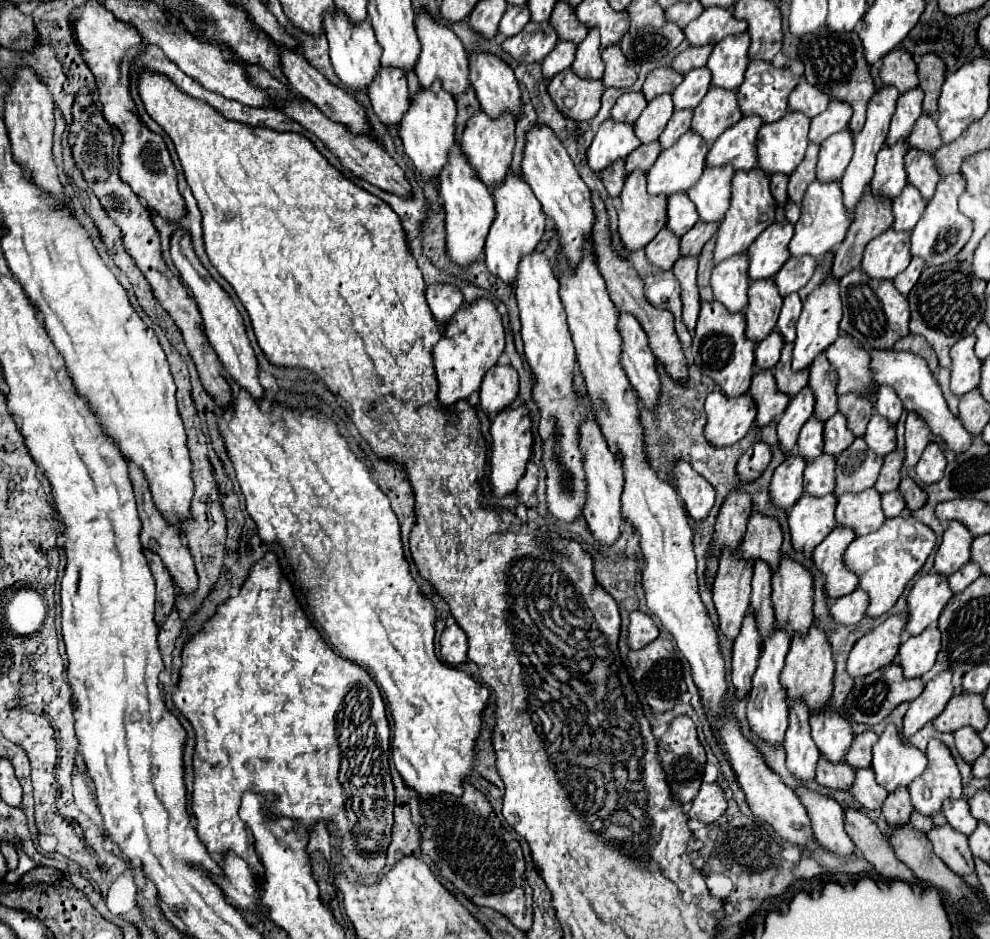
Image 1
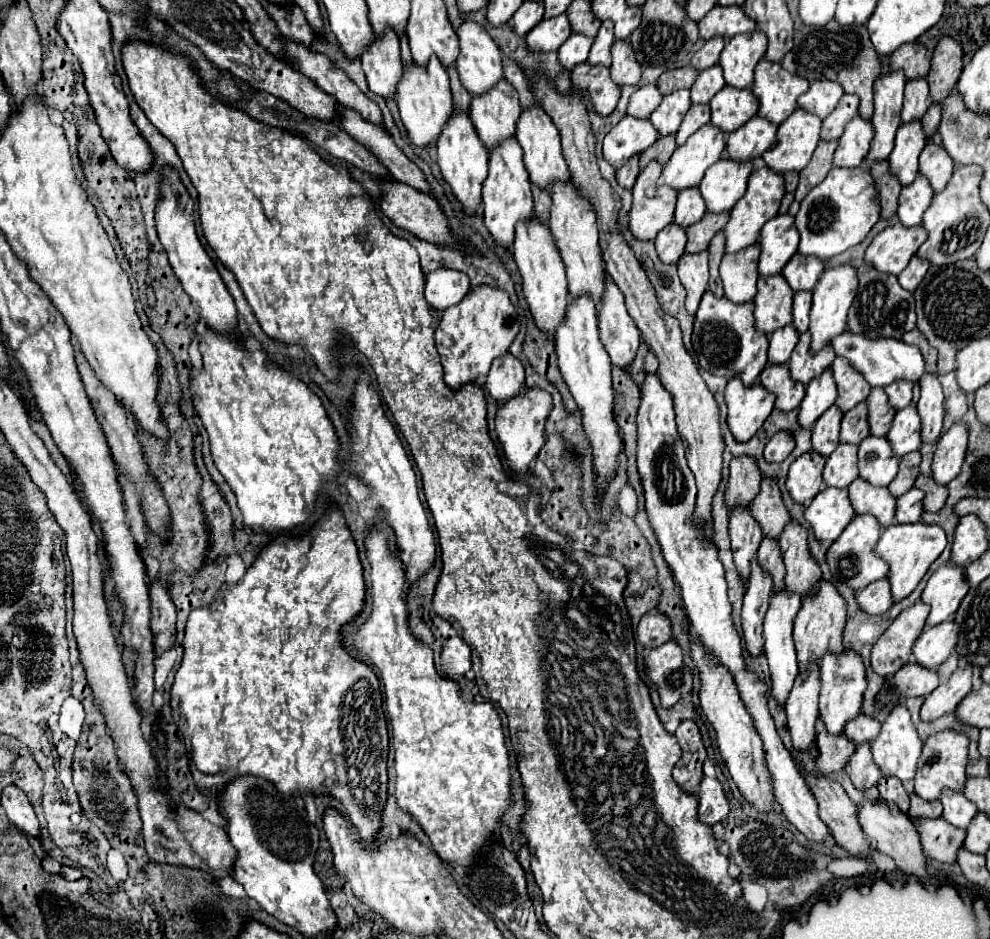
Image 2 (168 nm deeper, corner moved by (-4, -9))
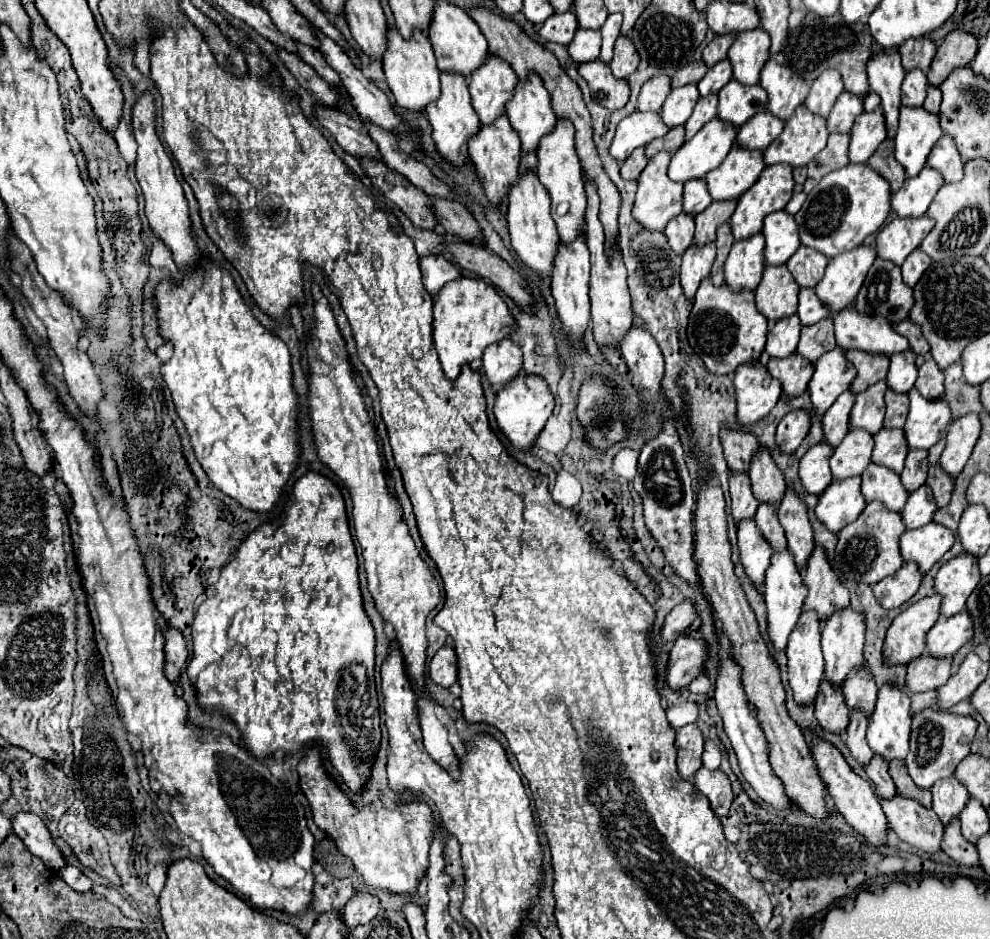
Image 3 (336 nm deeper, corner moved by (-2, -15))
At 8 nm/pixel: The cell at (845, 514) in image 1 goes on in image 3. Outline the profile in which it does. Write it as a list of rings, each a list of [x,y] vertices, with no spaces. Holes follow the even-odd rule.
[[[870,463],[862,473],[862,493],[868,501],[882,501],[890,511],[902,511],[908,491],[900,483],[900,475],[888,471],[888,467],[880,467]]]

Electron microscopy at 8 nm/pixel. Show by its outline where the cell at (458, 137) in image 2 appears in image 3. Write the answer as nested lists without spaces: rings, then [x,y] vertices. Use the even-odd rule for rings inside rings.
[[[442,71],[440,73],[440,85],[442,85],[440,97],[426,107],[428,121],[432,123],[432,129],[434,129],[432,137],[436,141],[436,147],[440,151],[440,155],[446,161],[450,161],[454,165],[464,165],[466,155],[462,153],[462,145],[466,145],[468,137],[472,137],[472,133],[478,131],[480,121],[478,121],[476,111],[472,109],[468,85],[466,85],[466,79],[464,79],[462,73],[458,73],[458,71]]]

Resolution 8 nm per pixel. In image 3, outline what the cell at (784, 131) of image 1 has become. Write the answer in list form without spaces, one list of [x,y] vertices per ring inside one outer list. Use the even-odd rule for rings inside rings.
[[[800,105],[794,115],[786,119],[784,131],[764,149],[764,161],[766,165],[806,165],[826,147],[826,139],[826,119],[812,113],[806,105]]]

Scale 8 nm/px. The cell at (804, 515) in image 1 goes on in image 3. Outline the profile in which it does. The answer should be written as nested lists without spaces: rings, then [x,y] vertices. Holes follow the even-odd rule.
[[[848,477],[832,481],[820,495],[816,515],[834,533],[850,525],[866,507],[866,499],[860,491],[860,477]]]

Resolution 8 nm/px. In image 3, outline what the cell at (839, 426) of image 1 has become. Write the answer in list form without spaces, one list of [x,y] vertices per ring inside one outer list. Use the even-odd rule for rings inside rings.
[[[878,381],[870,385],[866,391],[856,395],[856,405],[850,415],[850,429],[862,427],[868,429],[872,435],[882,429],[884,423],[884,391],[888,389],[886,381]]]

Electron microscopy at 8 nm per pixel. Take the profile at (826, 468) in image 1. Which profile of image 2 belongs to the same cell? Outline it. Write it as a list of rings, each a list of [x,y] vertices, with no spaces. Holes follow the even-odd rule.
[[[838,445],[838,449],[826,457],[826,467],[822,473],[826,487],[846,489],[858,477],[856,453],[858,447],[854,445]]]

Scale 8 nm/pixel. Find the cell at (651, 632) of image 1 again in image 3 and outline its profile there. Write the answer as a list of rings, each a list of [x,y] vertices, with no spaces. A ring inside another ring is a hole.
[[[684,601],[684,603],[680,603],[678,607],[674,607],[674,609],[668,613],[668,617],[666,617],[666,621],[664,621],[664,627],[662,627],[662,631],[660,631],[662,641],[672,643],[672,641],[678,639],[680,635],[686,635],[688,629],[690,629],[690,625],[696,621],[696,617],[698,617],[698,615],[696,615],[696,607],[694,607],[692,601]]]

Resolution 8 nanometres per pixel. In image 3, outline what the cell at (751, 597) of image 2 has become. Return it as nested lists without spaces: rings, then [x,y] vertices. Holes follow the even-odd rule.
[[[740,519],[738,547],[740,547],[740,557],[742,557],[742,563],[744,563],[748,577],[762,591],[764,571],[768,569],[768,563],[772,557],[772,547],[764,541],[754,519]]]

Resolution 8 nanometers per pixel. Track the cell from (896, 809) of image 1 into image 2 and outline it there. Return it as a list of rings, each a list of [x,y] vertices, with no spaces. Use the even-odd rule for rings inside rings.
[[[882,777],[880,781],[880,797],[888,803],[894,803],[902,813],[908,813],[908,807],[910,807],[910,797],[902,785],[902,781],[894,779],[894,777]]]

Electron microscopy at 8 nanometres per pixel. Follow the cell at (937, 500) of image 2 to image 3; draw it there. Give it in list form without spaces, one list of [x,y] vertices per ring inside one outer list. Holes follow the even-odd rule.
[[[938,463],[930,465],[926,485],[932,487],[934,501],[938,503],[938,507],[944,507],[950,501],[950,495],[952,495],[952,489],[954,489],[954,479],[948,473],[944,473],[944,469]]]

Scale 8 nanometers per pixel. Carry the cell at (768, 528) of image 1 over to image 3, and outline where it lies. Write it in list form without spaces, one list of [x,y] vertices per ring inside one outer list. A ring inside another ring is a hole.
[[[760,445],[758,451],[752,455],[748,475],[752,479],[752,491],[758,501],[780,505],[780,499],[786,491],[786,481],[784,473],[778,469],[766,447]]]

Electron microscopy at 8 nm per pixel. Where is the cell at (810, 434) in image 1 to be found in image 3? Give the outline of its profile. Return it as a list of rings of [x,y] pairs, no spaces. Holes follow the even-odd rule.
[[[844,391],[822,417],[826,441],[832,443],[834,447],[840,445],[844,435],[850,431],[850,411],[852,411],[852,407],[854,407],[854,393]]]

